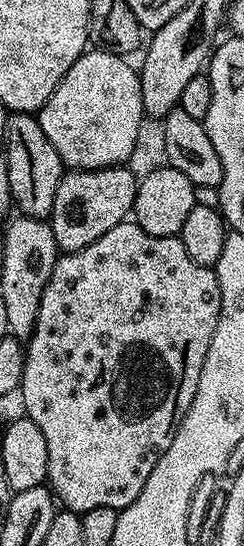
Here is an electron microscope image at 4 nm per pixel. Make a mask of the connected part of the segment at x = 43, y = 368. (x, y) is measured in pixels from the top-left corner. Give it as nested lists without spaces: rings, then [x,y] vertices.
[[[134,220],[117,224],[117,228],[109,228],[109,232],[93,240],[93,244],[59,257],[53,268],[53,276],[49,276],[49,284],[45,284],[45,292],[41,296],[35,331],[25,342],[27,359],[21,395],[23,394],[23,406],[27,409],[24,410],[26,417],[31,418],[37,428],[41,428],[41,436],[45,436],[45,448],[49,448],[47,482],[56,499],[66,509],[73,510],[80,516],[89,512],[89,508],[113,508],[120,511],[133,504],[137,496],[141,496],[141,488],[145,488],[149,472],[153,472],[157,460],[165,456],[165,448],[173,444],[173,436],[185,412],[189,412],[189,404],[193,404],[193,396],[201,380],[201,368],[205,364],[220,312],[221,288],[214,269],[197,264],[197,260],[185,252],[182,237],[149,236],[149,232],[141,229]]]

